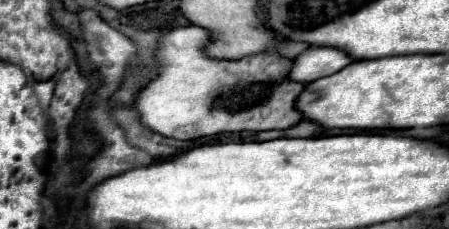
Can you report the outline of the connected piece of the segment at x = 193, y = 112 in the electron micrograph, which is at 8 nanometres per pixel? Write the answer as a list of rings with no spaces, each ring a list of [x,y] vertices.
[[[197,25],[177,27],[161,37],[157,75],[135,101],[143,125],[165,137],[193,141],[217,133],[291,129],[305,119],[295,107],[305,83],[289,79],[289,71],[293,69],[291,59],[279,53],[253,55],[239,61],[211,59],[205,53],[209,37],[209,31]]]

